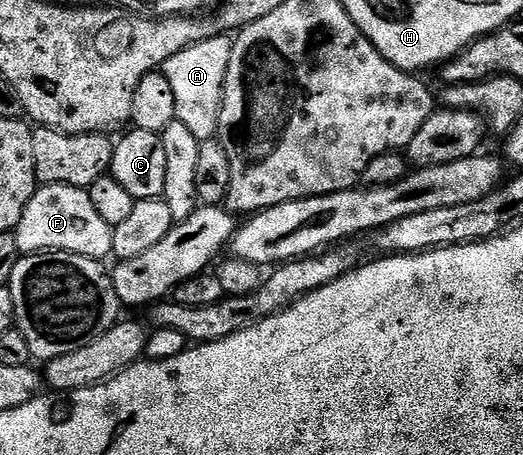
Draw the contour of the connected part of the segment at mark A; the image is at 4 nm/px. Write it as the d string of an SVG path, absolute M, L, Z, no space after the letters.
M220 34L197 42L164 62L162 71L169 78L169 86L173 89L173 98L177 98L176 120L185 122L193 138L198 140L216 139L219 131L219 115L223 101L223 83L229 70L232 37Z

